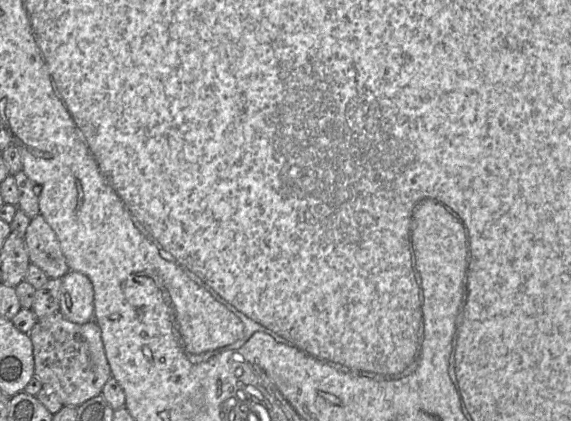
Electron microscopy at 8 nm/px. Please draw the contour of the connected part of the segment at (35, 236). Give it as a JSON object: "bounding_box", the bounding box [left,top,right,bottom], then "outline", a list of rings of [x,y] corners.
{"bounding_box":[24,214,69,279],"outline":[[[40,214],[30,220],[24,242],[30,263],[39,267],[49,279],[62,278],[69,272],[56,234]]]}

